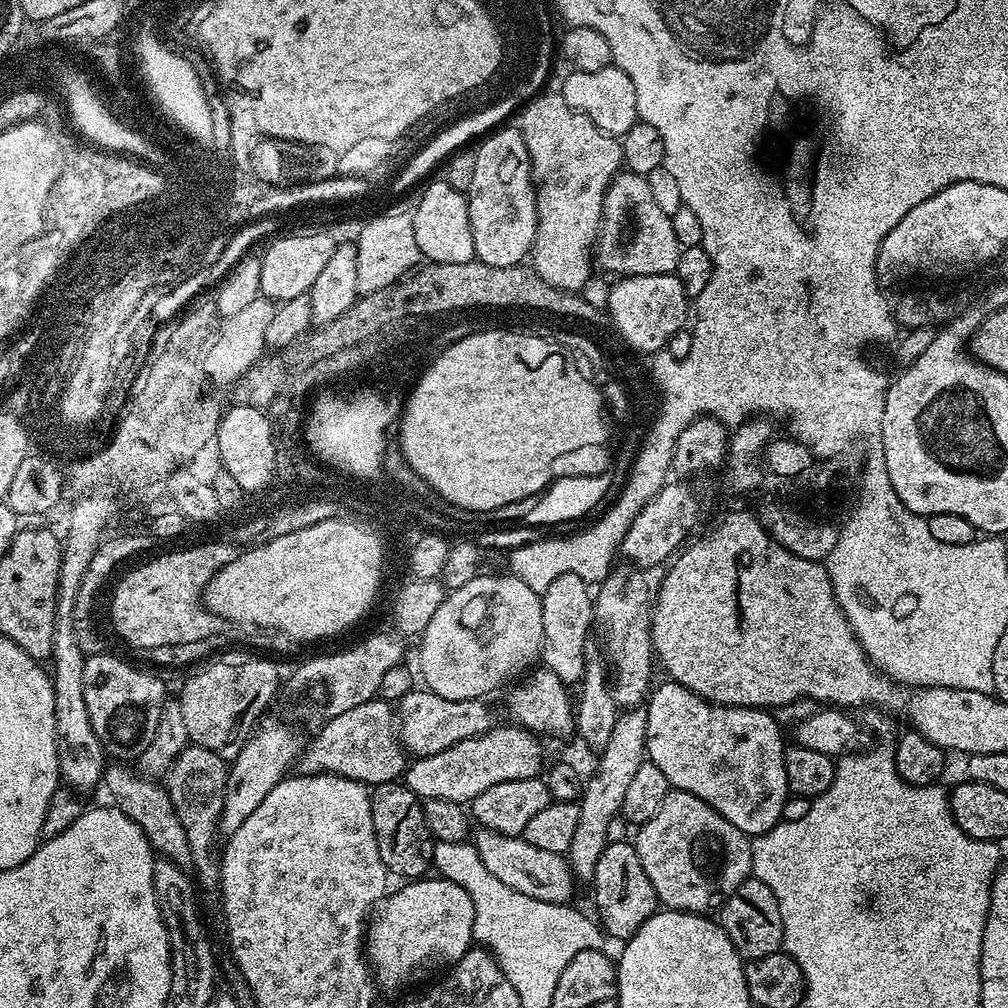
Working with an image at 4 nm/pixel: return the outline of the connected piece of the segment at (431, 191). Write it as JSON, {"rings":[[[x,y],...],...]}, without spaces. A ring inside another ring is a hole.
{"rings":[[[436,178],[433,184],[423,185],[424,193],[420,201],[415,201],[414,242],[418,242],[418,250],[425,261],[431,263],[466,263],[474,259],[474,234],[470,230],[470,210],[467,195],[454,186],[450,186],[442,178]]]}

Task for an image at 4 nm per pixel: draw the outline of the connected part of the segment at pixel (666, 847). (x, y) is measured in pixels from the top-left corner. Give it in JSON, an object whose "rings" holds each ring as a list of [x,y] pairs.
{"rings":[[[669,791],[664,797],[662,806],[650,818],[650,822],[639,825],[640,832],[634,837],[636,853],[642,862],[642,870],[646,870],[646,878],[650,878],[650,886],[654,886],[656,899],[665,909],[674,912],[695,912],[708,914],[719,909],[742,886],[744,880],[752,876],[752,840],[744,835],[738,826],[726,822],[718,810],[714,810],[702,798],[694,798],[689,792]]]}

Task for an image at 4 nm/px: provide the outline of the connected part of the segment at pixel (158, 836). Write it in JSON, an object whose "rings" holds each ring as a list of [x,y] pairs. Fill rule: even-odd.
{"rings":[[[112,762],[104,769],[103,787],[108,787],[108,792],[116,796],[115,807],[121,808],[125,814],[143,830],[144,837],[148,839],[153,853],[159,854],[165,860],[173,860],[181,866],[188,866],[192,863],[192,851],[190,842],[186,842],[186,830],[182,826],[182,821],[178,818],[178,810],[174,810],[174,802],[170,802],[170,794],[163,783],[157,782],[147,774],[141,774],[135,767],[124,762]]]}

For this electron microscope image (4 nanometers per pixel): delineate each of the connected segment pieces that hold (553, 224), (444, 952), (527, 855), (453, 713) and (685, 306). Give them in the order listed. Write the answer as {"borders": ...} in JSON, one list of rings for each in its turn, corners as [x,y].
{"borders":[[[[555,91],[537,94],[519,109],[518,127],[528,147],[532,163],[532,182],[536,185],[536,213],[538,226],[531,253],[536,257],[540,272],[552,283],[563,284],[571,291],[584,290],[592,272],[588,269],[590,253],[593,251],[600,231],[600,207],[604,205],[604,191],[621,171],[624,155],[617,137],[606,134],[578,110],[574,110]]],[[[413,879],[405,883],[408,884],[405,888],[398,889],[396,893],[393,891],[379,905],[374,919],[366,929],[366,956],[374,969],[374,980],[379,987],[381,984],[384,988],[400,988],[403,984],[410,983],[412,979],[422,979],[427,972],[439,973],[457,964],[468,953],[469,948],[473,947],[474,902],[470,894],[453,880],[428,879]]],[[[482,827],[475,829],[474,843],[484,867],[499,881],[510,886],[511,890],[541,902],[567,905],[572,900],[572,868],[561,853],[530,846],[530,842],[526,842],[523,835],[503,836]]],[[[427,690],[406,693],[398,702],[398,731],[405,753],[416,758],[438,754],[454,746],[454,742],[462,742],[466,738],[474,738],[478,734],[490,731],[494,726],[494,720],[491,710],[484,704],[487,703],[483,699],[438,698],[438,694]]],[[[642,274],[641,276],[622,276],[619,277],[619,279],[615,281],[615,283],[616,285],[614,285],[613,288],[608,292],[608,306],[606,305],[606,312],[610,317],[610,320],[613,320],[613,322],[616,323],[617,330],[620,331],[617,332],[619,339],[625,340],[626,342],[631,341],[632,344],[636,344],[636,347],[638,347],[638,353],[640,354],[659,353],[661,349],[665,347],[665,344],[667,343],[671,335],[685,327],[686,322],[684,322],[684,319],[686,319],[687,316],[689,319],[690,316],[690,298],[686,294],[686,290],[682,290],[682,282],[674,274]]]]}

